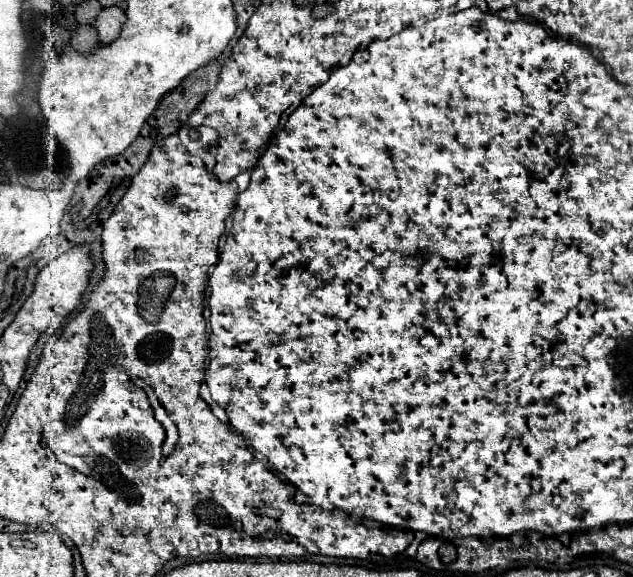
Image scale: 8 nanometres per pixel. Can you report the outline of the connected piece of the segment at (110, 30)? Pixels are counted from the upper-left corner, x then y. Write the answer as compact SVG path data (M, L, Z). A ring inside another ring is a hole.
M113 5L113 7L101 9L101 13L95 19L95 27L99 31L101 43L109 43L109 41L117 39L123 23L125 23L125 13L121 7Z

